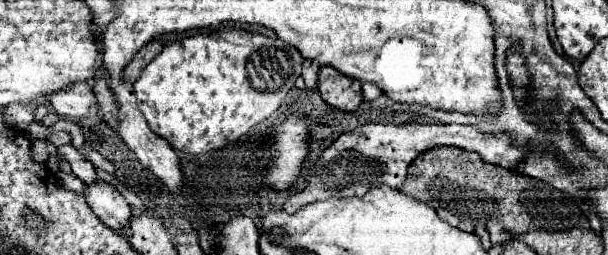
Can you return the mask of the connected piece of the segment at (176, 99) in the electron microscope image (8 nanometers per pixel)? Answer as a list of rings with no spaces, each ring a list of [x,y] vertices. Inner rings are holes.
[[[220,28],[212,34],[196,34],[164,46],[164,50],[144,68],[142,76],[134,82],[138,106],[148,126],[164,136],[174,150],[202,154],[218,150],[248,134],[256,124],[266,122],[280,110],[288,92],[300,76],[304,58],[300,52],[282,42],[262,34],[250,34],[238,28]]]

